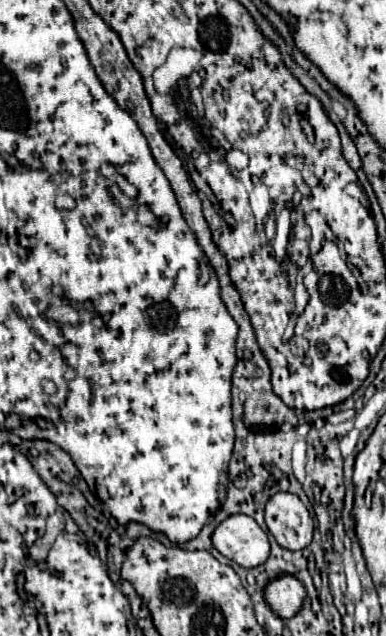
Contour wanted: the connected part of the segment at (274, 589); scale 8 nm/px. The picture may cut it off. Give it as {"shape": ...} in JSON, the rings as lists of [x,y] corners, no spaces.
{"shape":[[[280,575],[266,583],[264,599],[274,615],[290,619],[302,609],[306,601],[306,589],[300,579],[292,575]]]}

